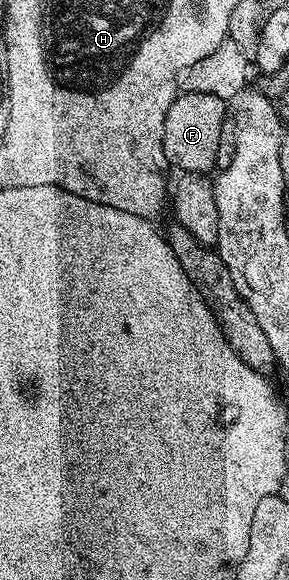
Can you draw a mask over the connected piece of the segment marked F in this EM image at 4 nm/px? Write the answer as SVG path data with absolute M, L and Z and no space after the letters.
M206 93L177 94L164 122L164 155L177 172L208 173L216 167L218 140L222 138L222 121L226 117L224 107L225 100Z

